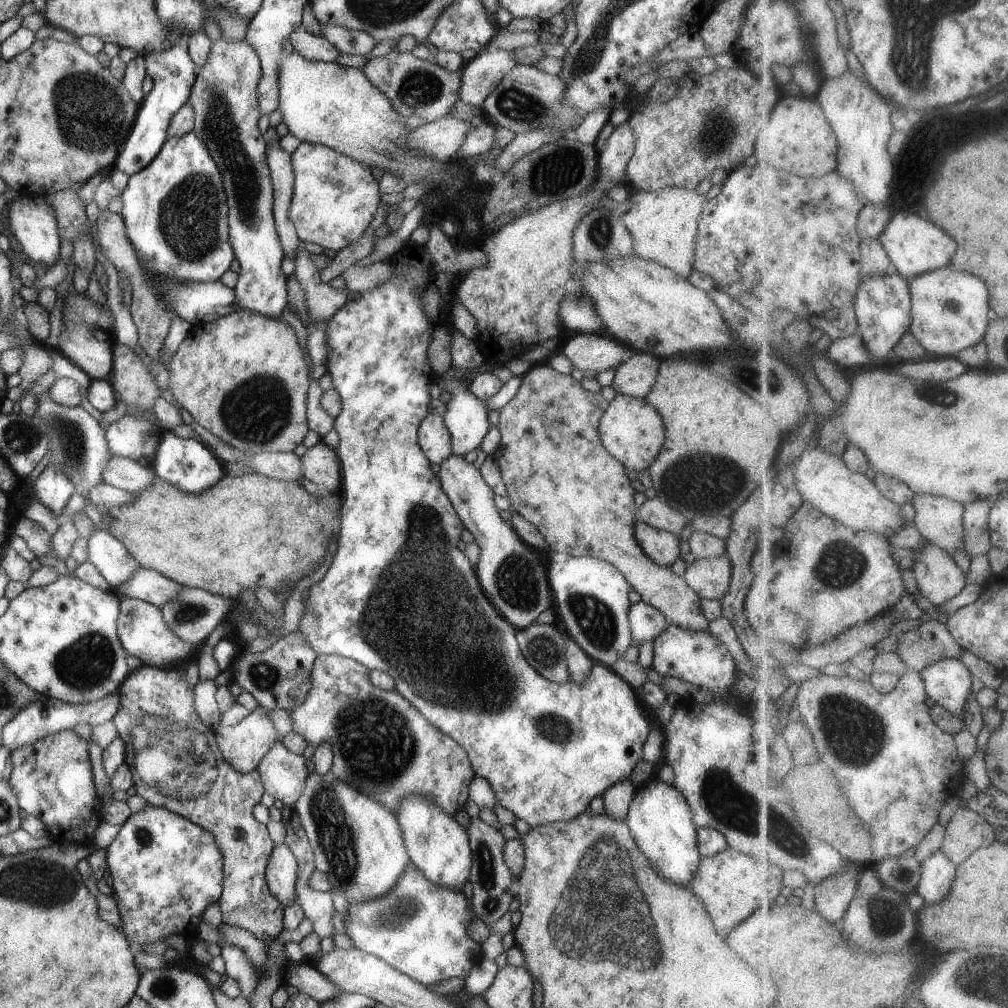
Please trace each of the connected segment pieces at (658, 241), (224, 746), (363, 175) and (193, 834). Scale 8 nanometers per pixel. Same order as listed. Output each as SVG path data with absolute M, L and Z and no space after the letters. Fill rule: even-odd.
M666 187L659 191L632 191L623 202L618 202L612 210L620 217L625 227L633 236L633 254L657 262L671 268L678 276L687 277L693 271L695 258L694 242L698 218L707 201L705 194L699 194L696 189L684 187Z
M264 707L253 710L246 718L243 718L236 726L219 724L216 728L216 742L218 748L221 748L222 756L237 771L247 773L256 769L262 763L262 760L268 751L274 746L274 743L282 737L274 727L272 720L268 717L268 711Z
M301 142L292 152L291 166L294 183L288 218L300 241L341 252L368 230L382 198L378 173L370 166L308 142Z
M160 807L132 813L121 825L114 842L106 848L106 858L112 876L113 898L122 918L122 932L128 943L136 946L165 942L173 935L187 937L188 926L203 920L204 911L220 899L223 890L222 854L214 836L183 816Z

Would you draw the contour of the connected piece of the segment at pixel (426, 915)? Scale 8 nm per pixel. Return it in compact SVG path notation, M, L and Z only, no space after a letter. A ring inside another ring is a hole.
M411 864L388 894L350 904L345 926L355 948L375 955L428 987L452 977L466 979L480 960L481 944L468 935L468 925L474 917L463 892L437 887Z

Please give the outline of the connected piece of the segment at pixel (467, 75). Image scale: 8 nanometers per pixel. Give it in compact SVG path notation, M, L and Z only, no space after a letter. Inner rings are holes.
M488 49L484 54L479 53L460 71L462 86L458 90L458 99L479 109L500 80L518 64L514 49Z

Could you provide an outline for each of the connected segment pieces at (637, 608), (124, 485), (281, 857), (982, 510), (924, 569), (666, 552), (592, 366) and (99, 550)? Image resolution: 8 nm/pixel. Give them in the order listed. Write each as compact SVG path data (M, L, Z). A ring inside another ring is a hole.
M642 600L630 605L627 613L635 646L641 642L653 642L670 623L662 612Z
M113 458L103 472L103 480L128 492L142 492L152 488L156 474L152 467L142 466L130 458Z
M285 843L274 844L274 850L268 858L265 878L270 892L282 902L283 906L297 898L296 876L298 864L294 854Z
M980 499L967 505L965 514L966 540L965 548L972 556L989 554L995 547L991 537L991 513L994 503L990 500Z
M928 541L923 549L914 552L918 588L935 606L948 604L967 587L967 573L950 551Z
M636 521L634 536L644 554L661 567L670 567L680 557L679 536Z
M577 333L565 341L560 352L586 374L597 374L606 369L615 369L621 362L628 360L634 351L612 338L600 333Z
M103 526L95 530L88 538L88 561L94 564L98 572L103 576L105 588L111 590L116 586L120 586L120 584L124 584L126 580L130 580L130 576L138 568L141 568L128 552L128 549Z

